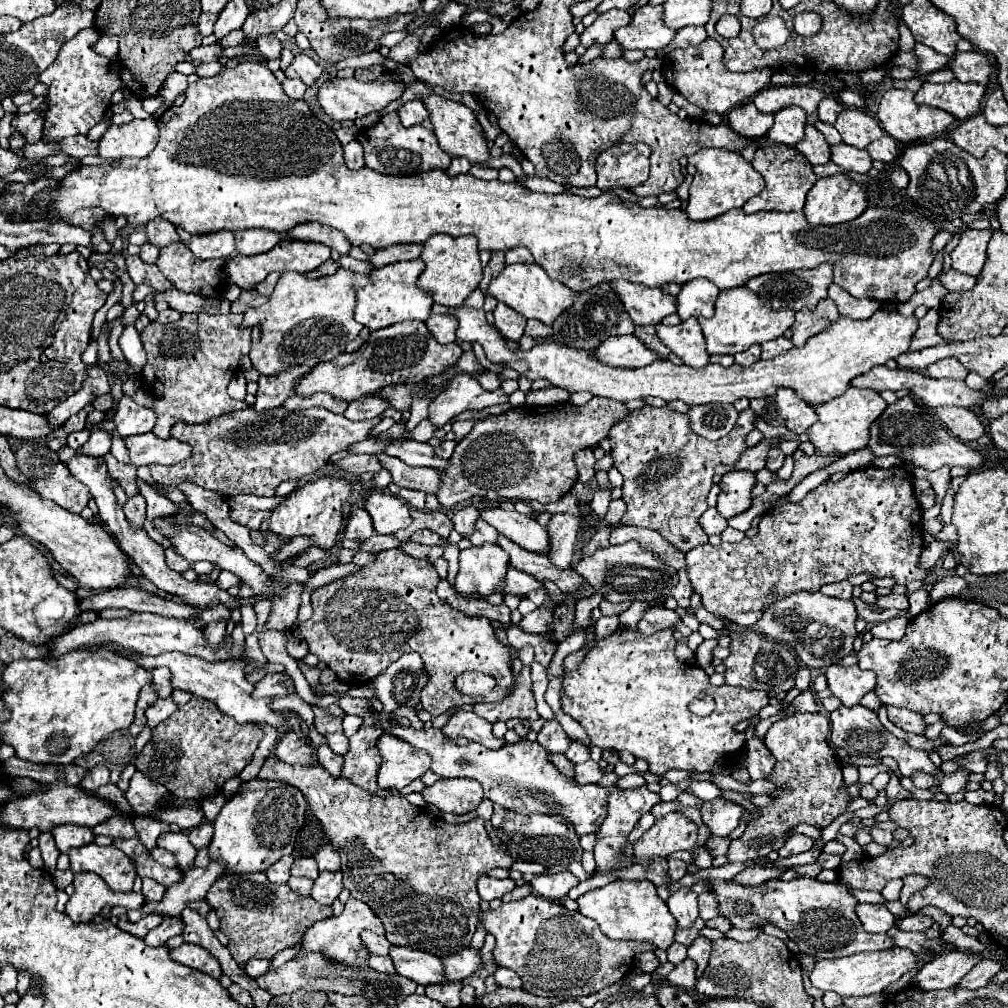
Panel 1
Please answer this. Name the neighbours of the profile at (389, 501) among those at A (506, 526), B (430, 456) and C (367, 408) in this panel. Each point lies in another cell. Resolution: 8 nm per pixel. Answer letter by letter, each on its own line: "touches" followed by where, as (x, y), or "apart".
A: apart
B: apart
C: apart

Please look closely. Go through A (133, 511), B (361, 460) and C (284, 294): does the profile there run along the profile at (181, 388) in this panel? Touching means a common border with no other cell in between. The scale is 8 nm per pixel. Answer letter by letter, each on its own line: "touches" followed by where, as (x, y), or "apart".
A: apart
B: apart
C: touches (241, 326)

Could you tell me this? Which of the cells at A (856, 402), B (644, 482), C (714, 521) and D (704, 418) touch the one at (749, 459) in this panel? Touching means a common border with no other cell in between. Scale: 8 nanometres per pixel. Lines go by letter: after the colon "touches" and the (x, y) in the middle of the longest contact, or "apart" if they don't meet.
A: apart
B: touches (739, 455)
C: apart
D: apart

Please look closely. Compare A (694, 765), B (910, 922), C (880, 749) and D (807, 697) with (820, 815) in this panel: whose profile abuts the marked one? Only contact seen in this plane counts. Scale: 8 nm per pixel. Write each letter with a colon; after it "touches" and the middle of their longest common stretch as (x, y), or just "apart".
A: apart
B: apart
C: touches (828, 733)
D: touches (805, 712)

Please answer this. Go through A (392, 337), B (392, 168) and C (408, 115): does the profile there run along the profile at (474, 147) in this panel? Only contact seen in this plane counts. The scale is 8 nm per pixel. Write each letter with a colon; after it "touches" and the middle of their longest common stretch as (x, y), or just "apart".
A: apart
B: touches (441, 147)
C: touches (427, 108)

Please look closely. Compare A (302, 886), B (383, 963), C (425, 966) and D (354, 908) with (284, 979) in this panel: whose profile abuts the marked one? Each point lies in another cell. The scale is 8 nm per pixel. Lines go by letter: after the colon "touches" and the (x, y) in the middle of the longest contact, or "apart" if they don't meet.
A: apart
B: touches (382, 972)
C: touches (407, 977)
D: touches (331, 961)

